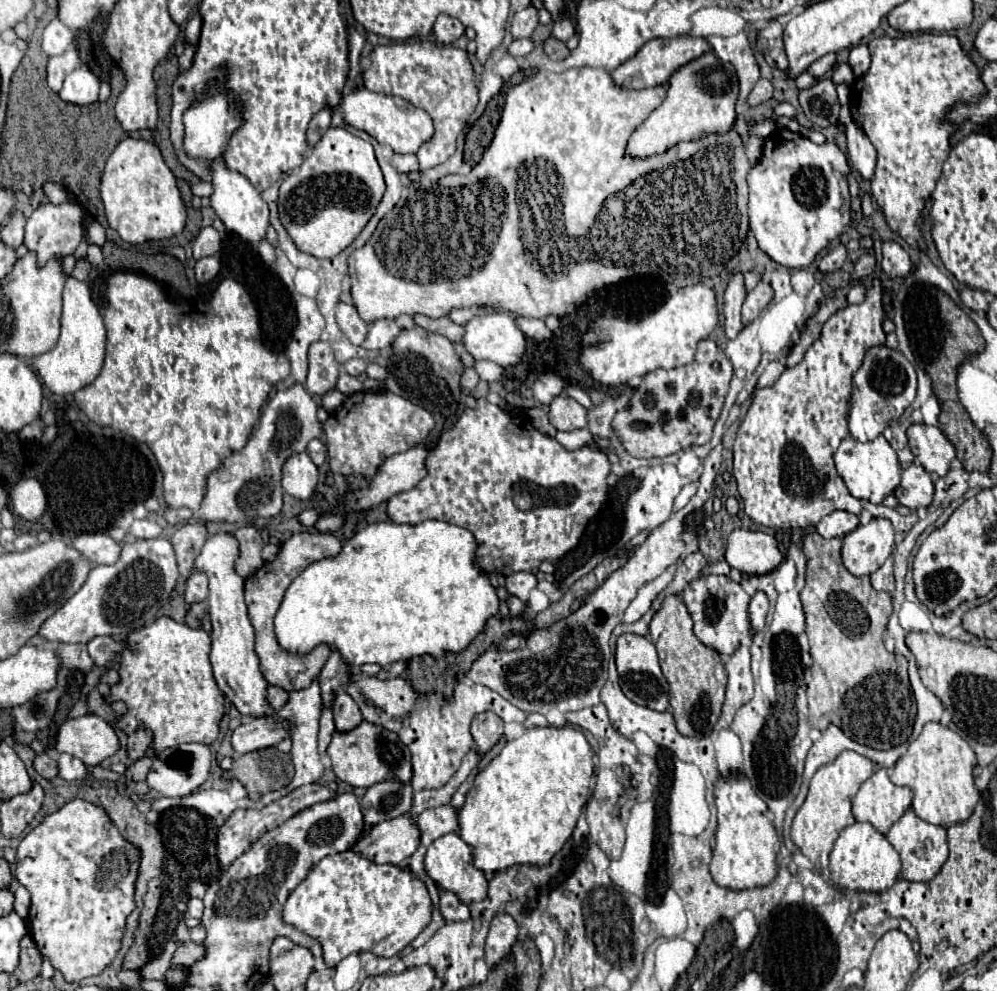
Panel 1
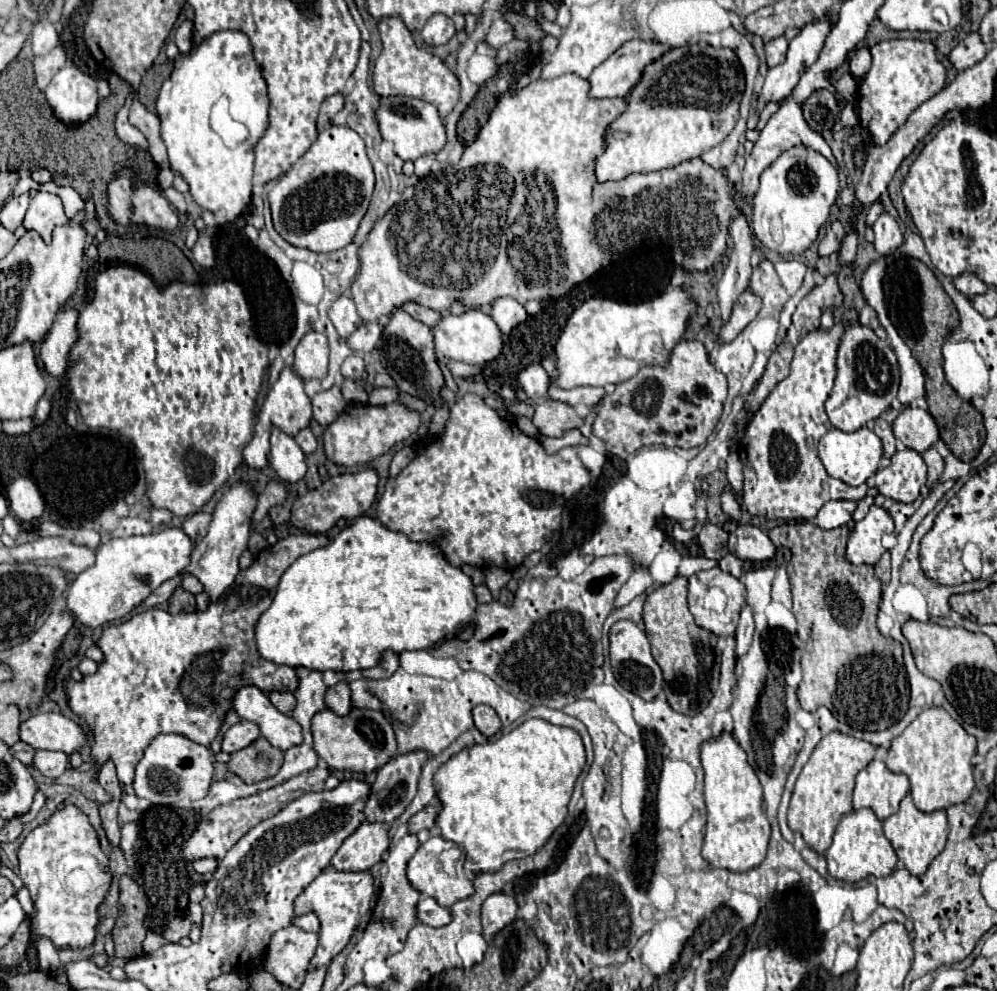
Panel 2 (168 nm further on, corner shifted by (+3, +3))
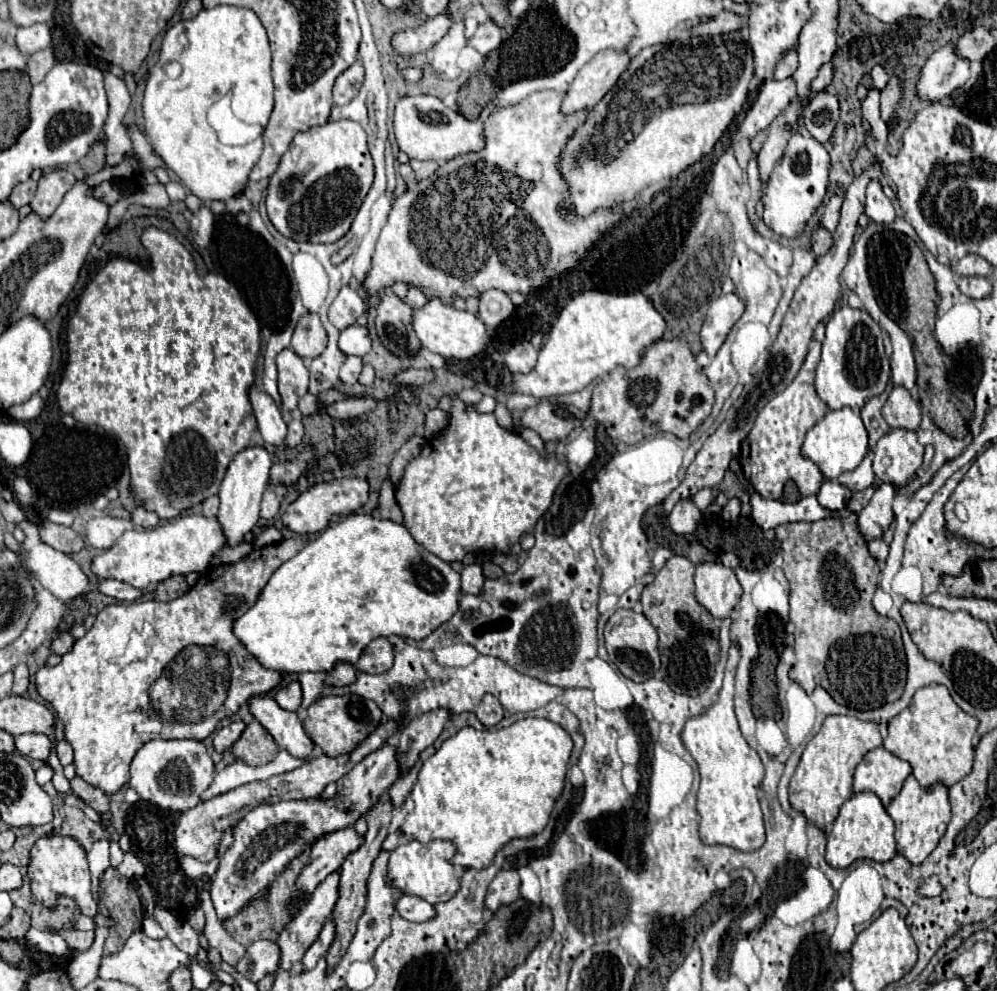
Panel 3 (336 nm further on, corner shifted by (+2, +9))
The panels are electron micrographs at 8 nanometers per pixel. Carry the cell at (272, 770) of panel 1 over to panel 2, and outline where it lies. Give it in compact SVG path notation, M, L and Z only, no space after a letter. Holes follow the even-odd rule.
M258 738L250 746L234 752L228 762L228 770L240 776L246 784L254 784L272 778L282 768L284 754L274 748L266 738Z

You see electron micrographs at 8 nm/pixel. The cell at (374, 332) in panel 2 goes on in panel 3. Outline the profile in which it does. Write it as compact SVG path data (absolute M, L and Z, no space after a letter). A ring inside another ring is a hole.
M349 326L339 336L339 350L345 356L365 356L371 350L369 330L365 326Z

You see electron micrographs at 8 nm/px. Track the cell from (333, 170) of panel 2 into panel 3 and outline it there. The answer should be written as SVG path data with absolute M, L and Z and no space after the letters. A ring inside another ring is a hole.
M351 120L327 122L309 130L297 132L289 150L281 158L267 186L267 216L271 224L287 238L295 242L321 242L331 244L347 234L355 212L373 184L373 158L367 148L365 130Z

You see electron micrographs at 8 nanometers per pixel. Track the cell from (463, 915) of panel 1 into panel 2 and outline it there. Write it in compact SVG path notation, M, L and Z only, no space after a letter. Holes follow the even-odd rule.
M426 896L418 902L418 918L428 926L446 926L452 922L454 916L450 908L442 908L434 898Z

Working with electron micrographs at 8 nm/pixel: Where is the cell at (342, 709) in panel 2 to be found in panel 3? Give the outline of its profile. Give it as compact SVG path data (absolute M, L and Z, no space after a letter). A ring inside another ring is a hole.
M337 662L335 668L331 672L327 672L325 684L327 686L347 686L347 684L355 682L355 676L357 676L357 670L355 670L353 664Z

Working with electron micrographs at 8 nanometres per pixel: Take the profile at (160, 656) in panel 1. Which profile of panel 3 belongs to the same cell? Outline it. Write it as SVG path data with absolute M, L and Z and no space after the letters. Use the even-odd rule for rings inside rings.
M281 540L277 544L269 544L263 548L253 548L249 556L239 560L237 564L221 564L221 566L211 566L207 568L195 586L189 588L187 594L171 600L171 602L157 602L157 600L147 600L147 602L121 602L121 604L109 604L105 606L97 618L95 624L87 630L87 634L79 640L75 640L73 650L61 656L61 662L57 666L43 666L35 674L35 686L37 692L43 700L47 700L53 710L57 712L57 718L63 722L63 734L65 740L71 744L75 752L75 772L81 776L87 784L103 790L105 794L115 794L119 792L127 782L129 782L129 764L135 752L147 744L153 738L163 738L163 740L181 740L181 738L193 738L193 740L205 740L215 726L233 714L237 714L239 706L247 702L253 696L267 694L269 690L277 688L281 684L281 674L263 668L249 652L245 652L243 644L235 634L231 632L231 624L235 618L239 618L255 600L259 598L259 592L263 590L263 584L271 578L271 572L283 564L283 560L289 560L303 548L307 540ZM189 644L197 646L213 646L227 654L231 674L229 674L229 690L223 706L209 718L201 722L185 722L185 724L167 724L159 720L155 710L151 708L151 702L147 700L147 688L159 678L159 672L167 666L167 660L173 660L183 648ZM231 650L231 658L229 658ZM243 660L247 668L241 666Z

